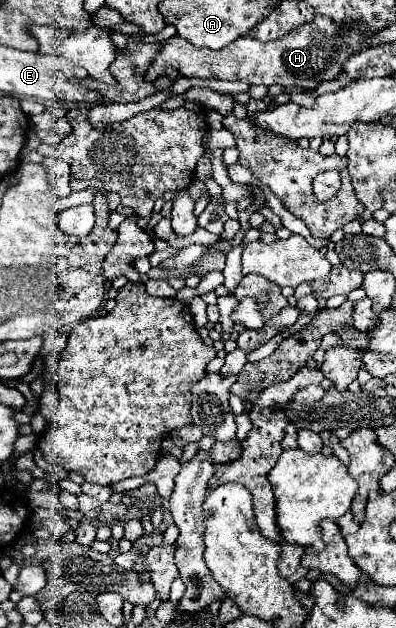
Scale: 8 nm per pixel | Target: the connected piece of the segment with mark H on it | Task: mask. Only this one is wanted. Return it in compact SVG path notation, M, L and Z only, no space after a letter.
M316 16L312 22L292 30L290 34L272 40L272 42L260 42L252 36L244 36L234 40L230 46L222 50L208 50L192 46L188 40L174 36L164 46L162 52L158 52L156 60L146 72L146 80L160 78L168 68L176 68L182 76L188 78L216 78L216 80L240 80L246 84L280 84L280 86L294 86L302 90L312 90L320 82L334 80L342 70L344 62L358 54L362 48L372 46L372 40L376 34L364 34L366 30L360 28L360 24L336 24L328 16Z

